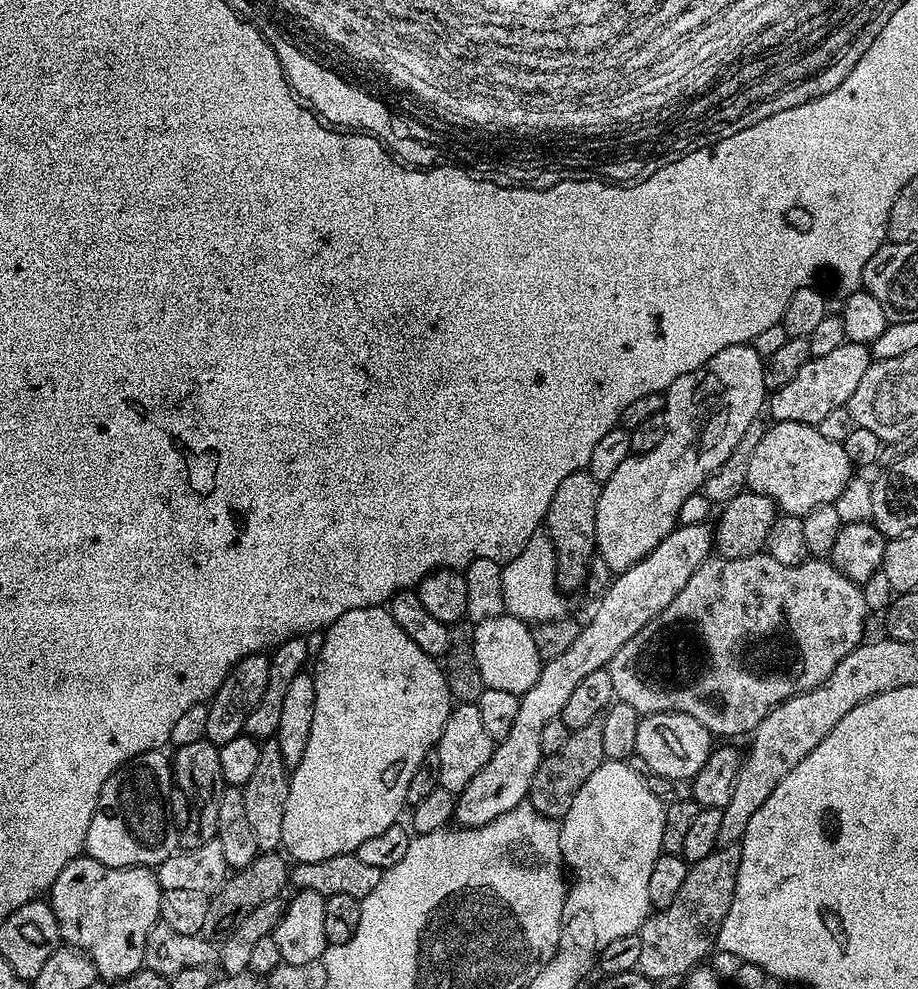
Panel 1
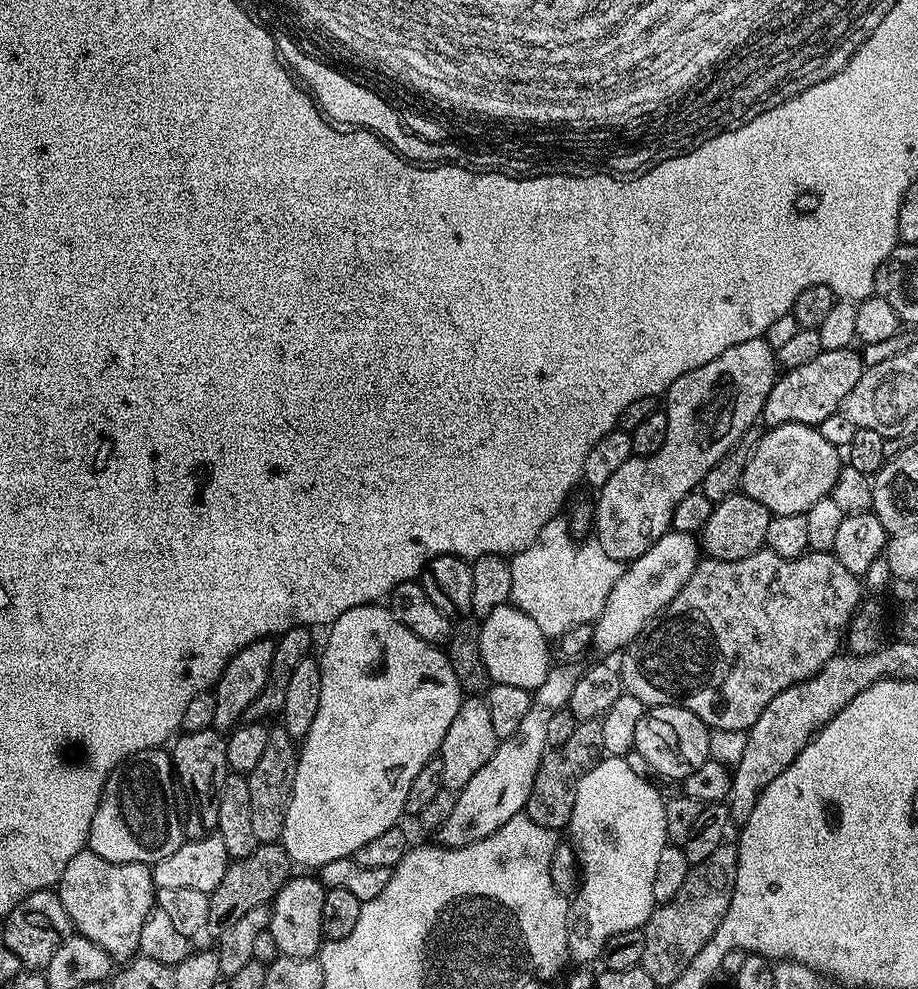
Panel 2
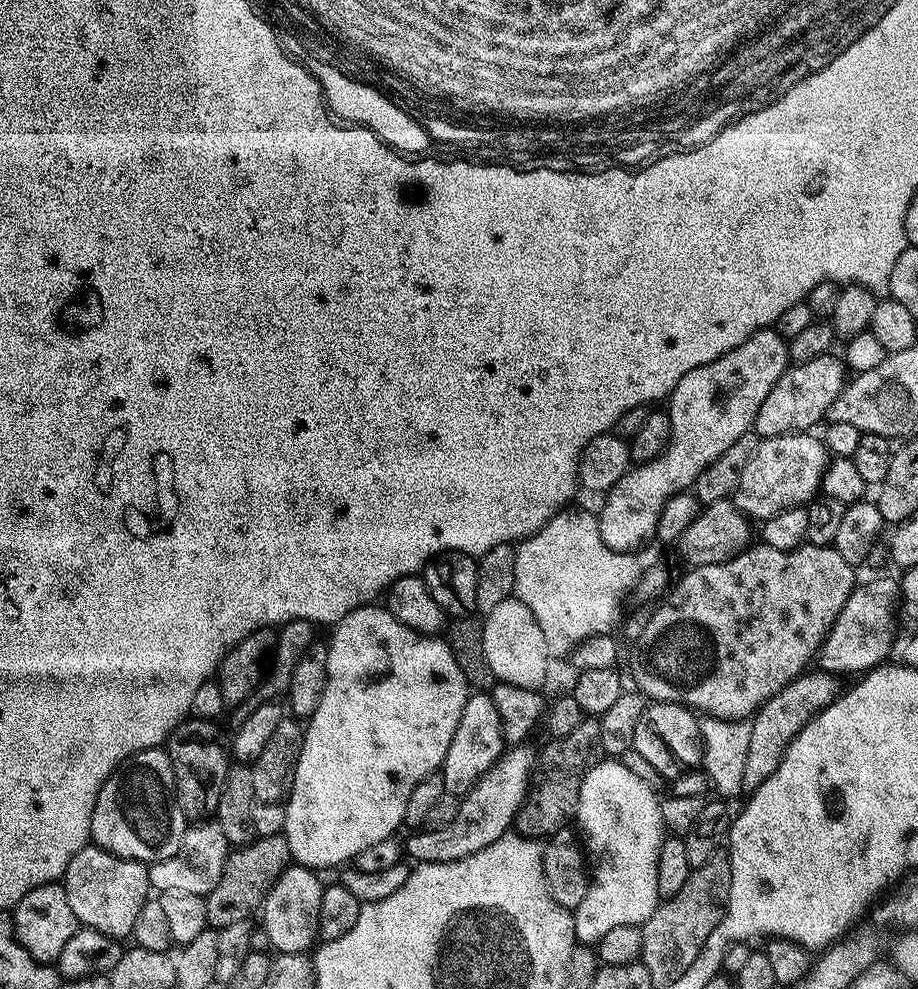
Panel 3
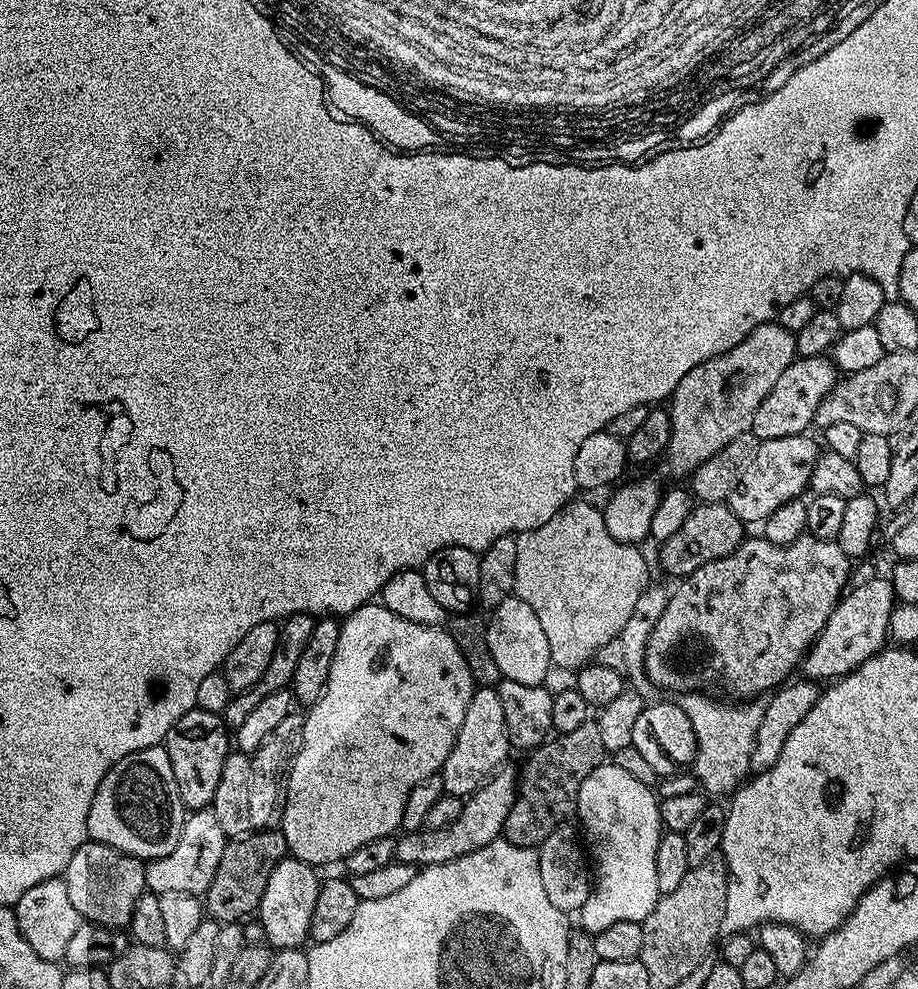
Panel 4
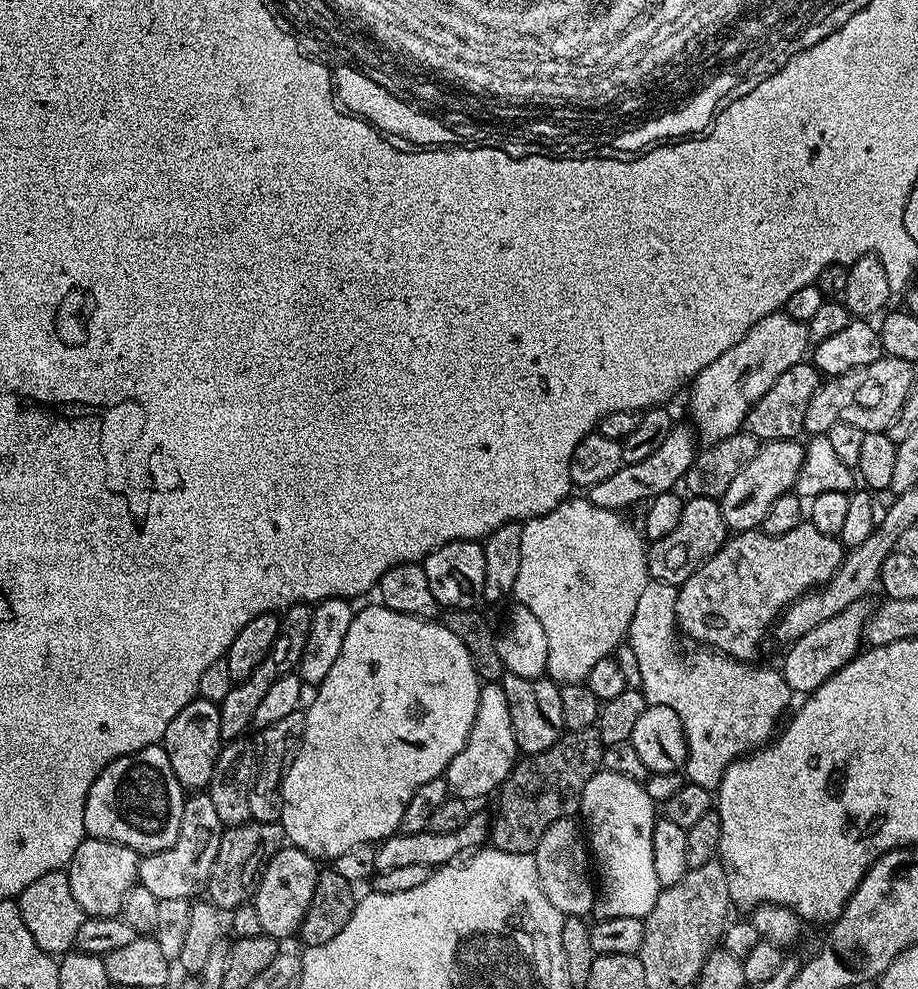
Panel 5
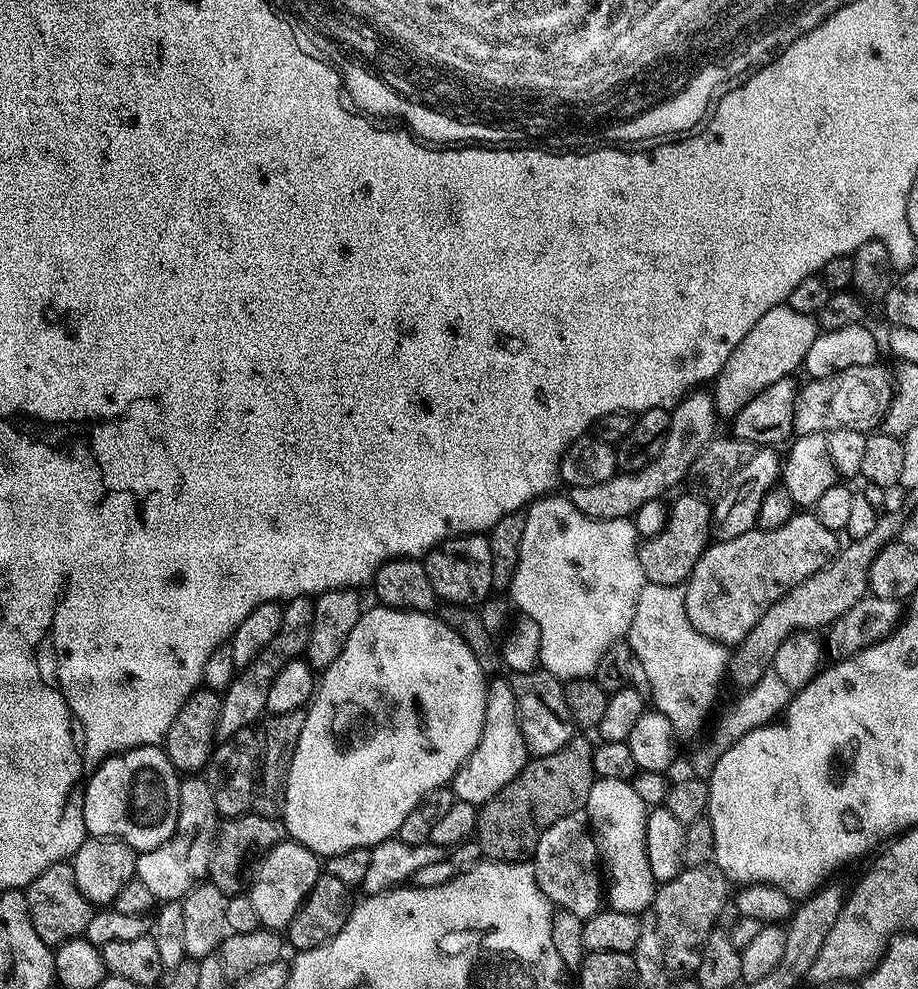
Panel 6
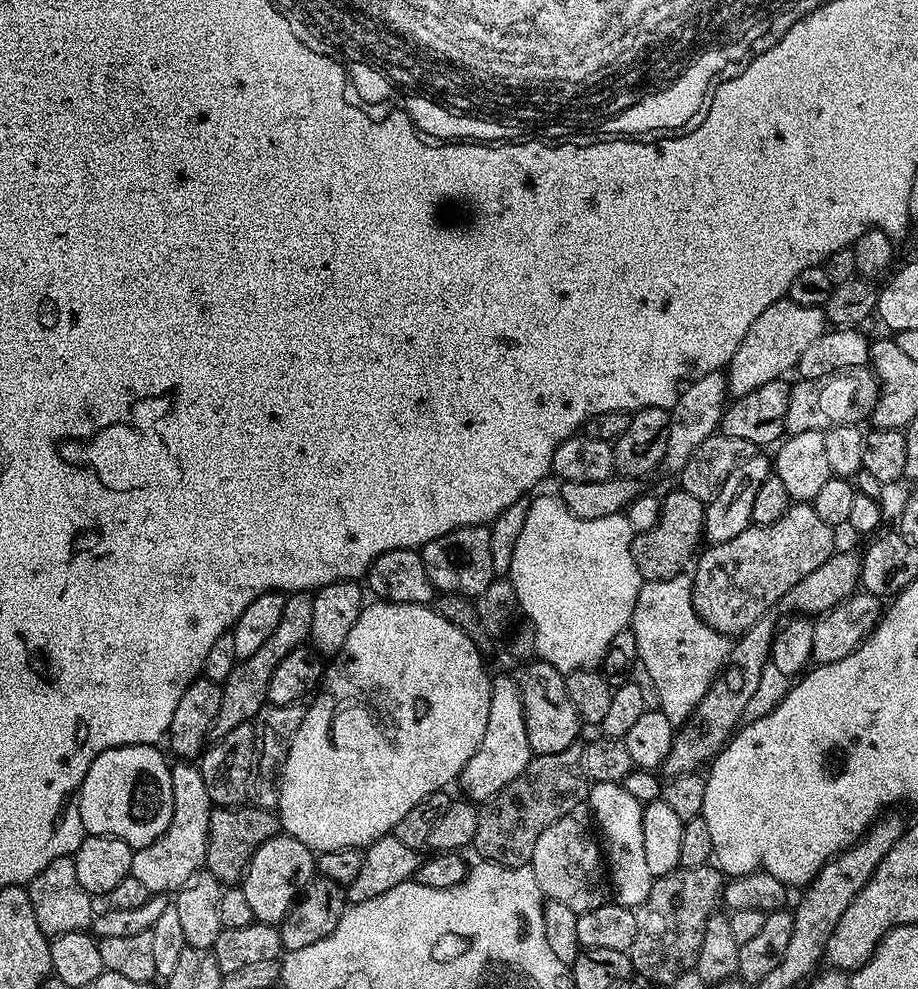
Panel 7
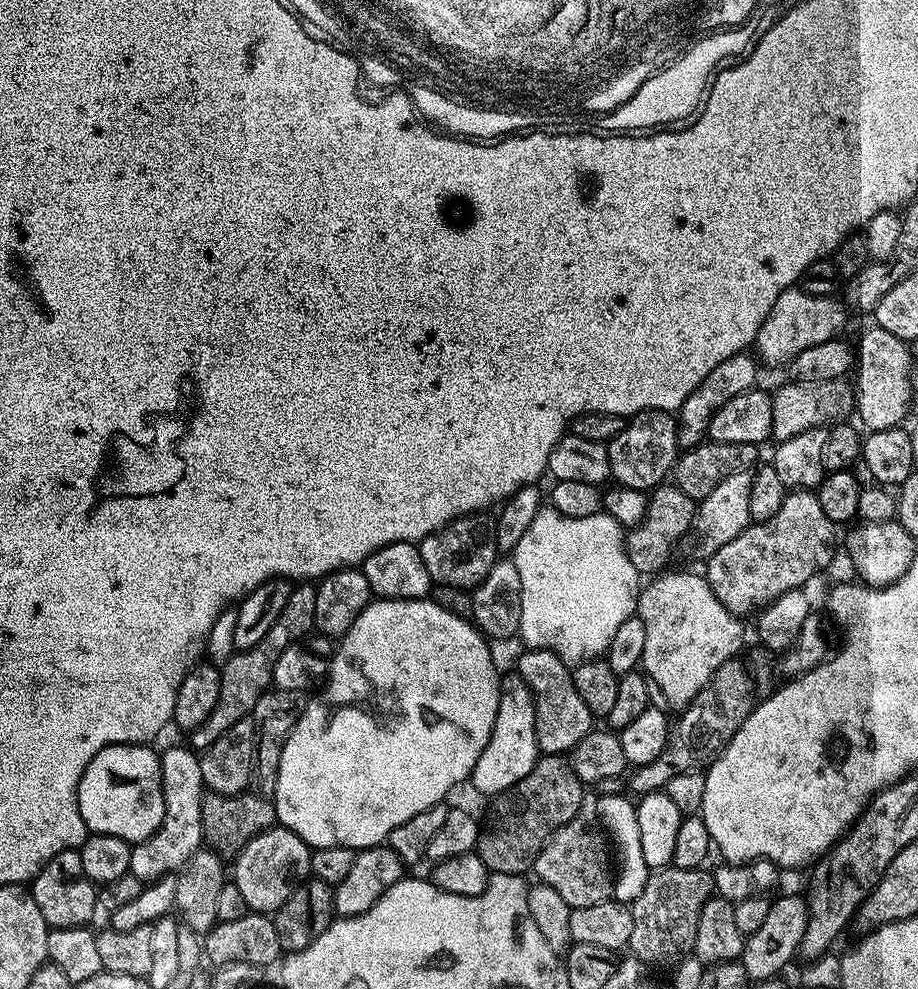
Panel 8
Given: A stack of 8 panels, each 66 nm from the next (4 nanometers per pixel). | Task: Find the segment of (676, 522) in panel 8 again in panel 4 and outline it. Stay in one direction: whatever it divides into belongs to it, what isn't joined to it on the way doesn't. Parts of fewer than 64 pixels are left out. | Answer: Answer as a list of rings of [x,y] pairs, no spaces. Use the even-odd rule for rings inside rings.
[[[727,503],[701,504],[692,509],[690,518],[671,538],[666,538],[659,545],[660,564],[675,578],[689,576],[694,569],[706,562],[726,558],[740,543],[746,539],[746,525],[733,514]]]

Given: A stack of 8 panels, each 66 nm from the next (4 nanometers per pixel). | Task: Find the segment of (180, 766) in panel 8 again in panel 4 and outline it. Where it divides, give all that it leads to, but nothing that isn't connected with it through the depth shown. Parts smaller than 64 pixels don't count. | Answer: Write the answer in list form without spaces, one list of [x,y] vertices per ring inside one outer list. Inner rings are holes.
[[[211,807],[185,815],[178,846],[174,846],[174,850],[170,850],[170,854],[162,858],[147,861],[144,869],[147,891],[159,894],[166,890],[175,890],[195,896],[207,893],[210,882],[214,882],[214,874],[218,874],[218,862],[222,862],[224,847],[229,842],[229,837],[224,835],[222,825],[218,823],[218,818]]]

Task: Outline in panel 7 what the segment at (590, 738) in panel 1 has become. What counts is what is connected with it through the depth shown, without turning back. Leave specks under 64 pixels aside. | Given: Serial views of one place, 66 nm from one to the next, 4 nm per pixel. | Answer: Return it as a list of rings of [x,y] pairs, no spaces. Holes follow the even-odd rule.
[[[573,746],[566,750],[558,750],[558,754],[533,755],[526,770],[522,770],[522,774],[514,778],[514,782],[502,786],[498,794],[494,794],[479,805],[478,830],[474,841],[474,849],[476,848],[477,854],[480,855],[479,859],[490,864],[505,864],[511,868],[523,864],[531,865],[534,846],[542,830],[558,822],[558,818],[573,815],[579,809],[576,807],[585,803],[589,787],[590,780],[585,775],[583,747]]]

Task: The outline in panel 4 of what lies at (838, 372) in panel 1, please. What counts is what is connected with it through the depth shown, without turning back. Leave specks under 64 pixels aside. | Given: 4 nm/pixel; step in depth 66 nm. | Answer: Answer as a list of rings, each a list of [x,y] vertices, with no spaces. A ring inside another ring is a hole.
[[[827,355],[801,356],[793,360],[790,366],[786,366],[786,370],[782,370],[782,375],[778,377],[778,382],[774,382],[770,394],[762,398],[762,406],[758,406],[758,411],[754,414],[750,431],[761,441],[807,433],[808,427],[813,427],[818,406],[822,406],[837,379],[838,369]]]

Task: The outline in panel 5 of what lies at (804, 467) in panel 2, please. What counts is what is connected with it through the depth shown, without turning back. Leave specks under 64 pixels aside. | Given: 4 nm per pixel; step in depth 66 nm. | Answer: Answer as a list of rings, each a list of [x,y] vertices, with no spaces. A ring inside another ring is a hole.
[[[799,439],[761,443],[750,466],[746,466],[746,470],[742,470],[742,474],[738,474],[734,482],[730,482],[730,490],[726,490],[726,494],[718,501],[729,533],[739,534],[759,529],[772,503],[795,489],[803,461],[804,444]]]

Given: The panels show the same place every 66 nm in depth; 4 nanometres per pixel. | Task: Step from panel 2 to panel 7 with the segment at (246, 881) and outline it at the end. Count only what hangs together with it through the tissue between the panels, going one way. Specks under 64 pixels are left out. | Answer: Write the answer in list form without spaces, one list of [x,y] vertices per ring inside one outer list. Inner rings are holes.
[[[241,806],[238,808],[216,808],[210,818],[208,849],[204,863],[206,870],[221,886],[236,886],[244,879],[252,856],[270,838],[281,835],[279,815],[270,808]]]

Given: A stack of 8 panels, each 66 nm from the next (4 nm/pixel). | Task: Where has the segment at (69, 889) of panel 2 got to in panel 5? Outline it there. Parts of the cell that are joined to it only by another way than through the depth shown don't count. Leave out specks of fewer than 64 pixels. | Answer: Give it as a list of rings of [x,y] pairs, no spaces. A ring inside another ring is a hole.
[[[86,838],[81,842],[66,871],[74,902],[82,906],[85,917],[120,915],[122,902],[138,883],[141,859],[141,853],[113,840]]]

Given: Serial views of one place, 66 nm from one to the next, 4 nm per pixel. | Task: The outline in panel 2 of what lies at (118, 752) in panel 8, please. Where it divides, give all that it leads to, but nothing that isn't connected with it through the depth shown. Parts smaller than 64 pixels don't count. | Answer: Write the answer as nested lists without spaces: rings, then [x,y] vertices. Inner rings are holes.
[[[163,747],[151,748],[125,760],[108,775],[90,826],[88,848],[119,864],[151,866],[162,858],[170,858],[186,839],[182,812],[176,809],[176,792],[178,796],[172,757]]]

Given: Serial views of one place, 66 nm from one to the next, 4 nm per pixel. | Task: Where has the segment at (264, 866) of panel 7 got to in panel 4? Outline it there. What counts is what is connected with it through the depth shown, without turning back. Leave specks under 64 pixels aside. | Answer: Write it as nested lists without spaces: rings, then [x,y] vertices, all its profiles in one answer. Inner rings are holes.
[[[285,858],[274,866],[258,909],[258,920],[265,927],[266,941],[273,949],[298,948],[305,943],[303,940],[309,939],[314,902],[318,902],[318,890],[322,883],[316,872],[313,865],[295,858]]]

